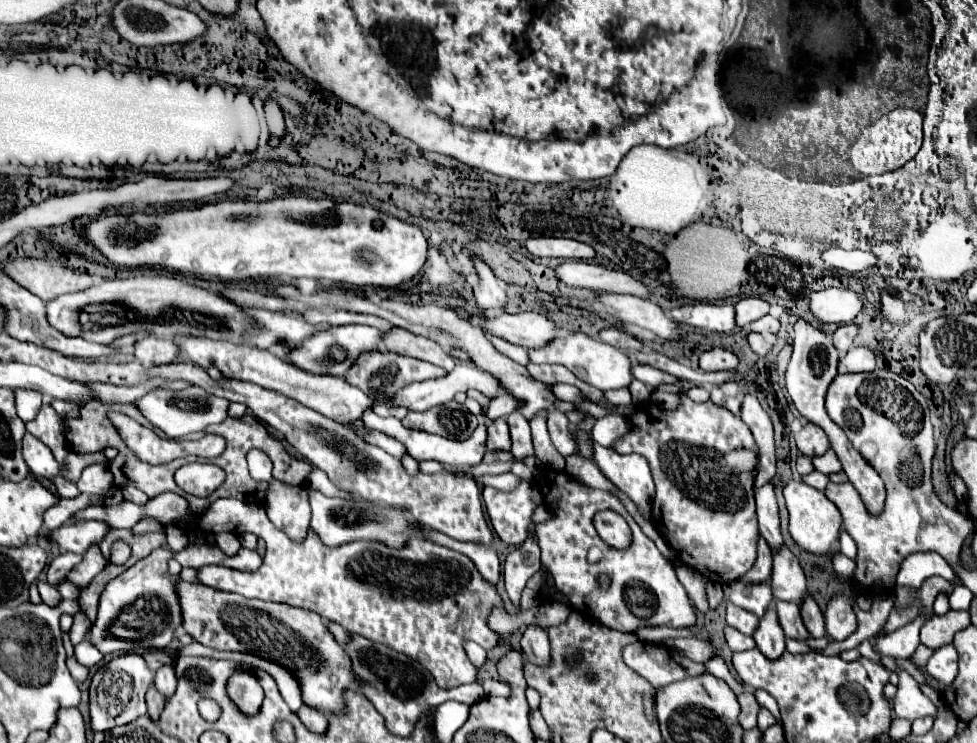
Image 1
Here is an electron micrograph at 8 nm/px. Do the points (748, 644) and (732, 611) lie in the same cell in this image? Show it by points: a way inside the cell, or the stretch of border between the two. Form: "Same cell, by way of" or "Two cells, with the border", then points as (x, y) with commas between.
Two cells, with the border (727, 625), (731, 626), (733, 629), (738, 630), (738, 632), (741, 632), (742, 634), (753, 636)

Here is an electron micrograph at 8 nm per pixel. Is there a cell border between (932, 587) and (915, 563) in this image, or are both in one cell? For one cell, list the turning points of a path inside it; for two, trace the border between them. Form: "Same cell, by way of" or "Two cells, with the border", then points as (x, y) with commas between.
Two cells, with the border (916, 592), (922, 587), (922, 584), (928, 578), (931, 578), (935, 575), (941, 575), (941, 577), (944, 577), (947, 581), (950, 581), (952, 583)

